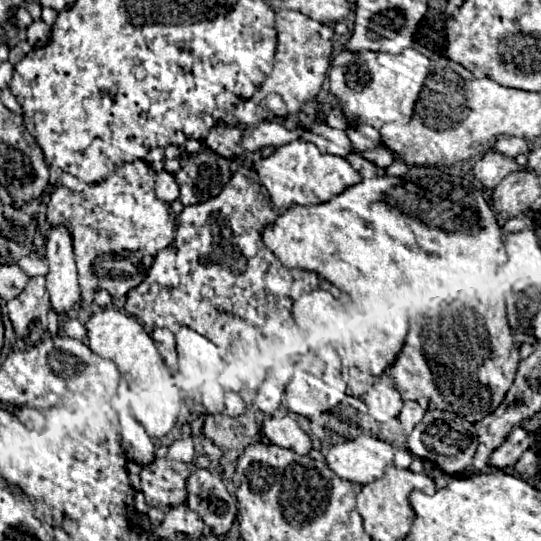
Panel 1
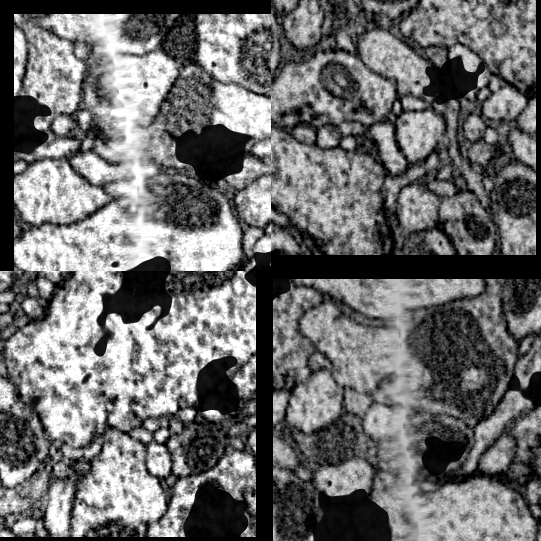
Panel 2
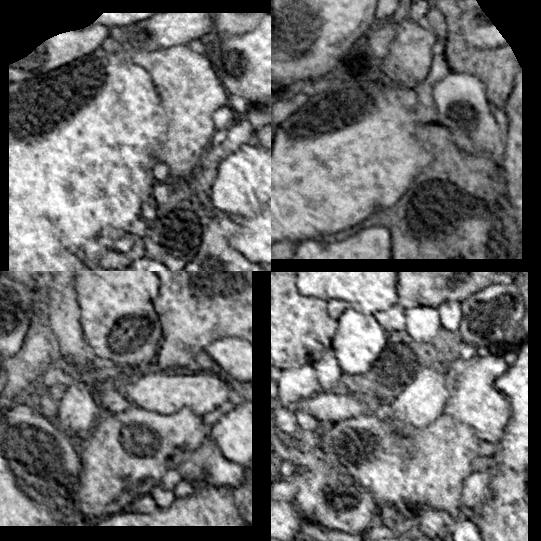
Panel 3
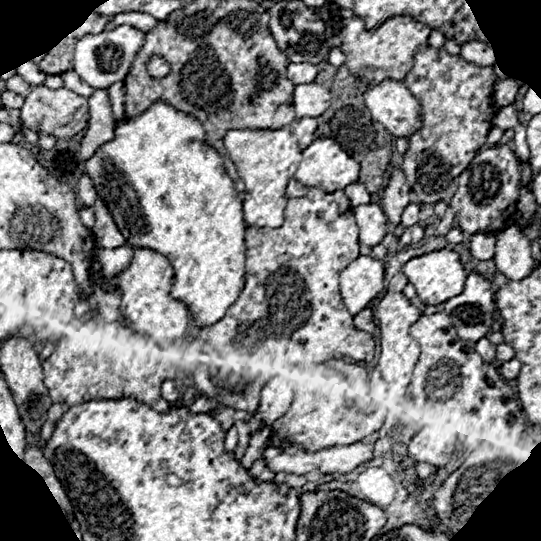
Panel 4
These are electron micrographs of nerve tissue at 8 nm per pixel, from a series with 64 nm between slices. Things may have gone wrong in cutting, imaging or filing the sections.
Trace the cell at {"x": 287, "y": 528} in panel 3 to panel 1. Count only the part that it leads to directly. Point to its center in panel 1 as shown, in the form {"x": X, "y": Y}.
{"x": 163, "y": 481}

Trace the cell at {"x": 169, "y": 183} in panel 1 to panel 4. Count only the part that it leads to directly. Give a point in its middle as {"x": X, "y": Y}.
{"x": 276, "y": 397}

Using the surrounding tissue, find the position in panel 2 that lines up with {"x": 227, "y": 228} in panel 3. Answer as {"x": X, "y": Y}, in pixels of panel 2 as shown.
{"x": 245, "y": 468}

